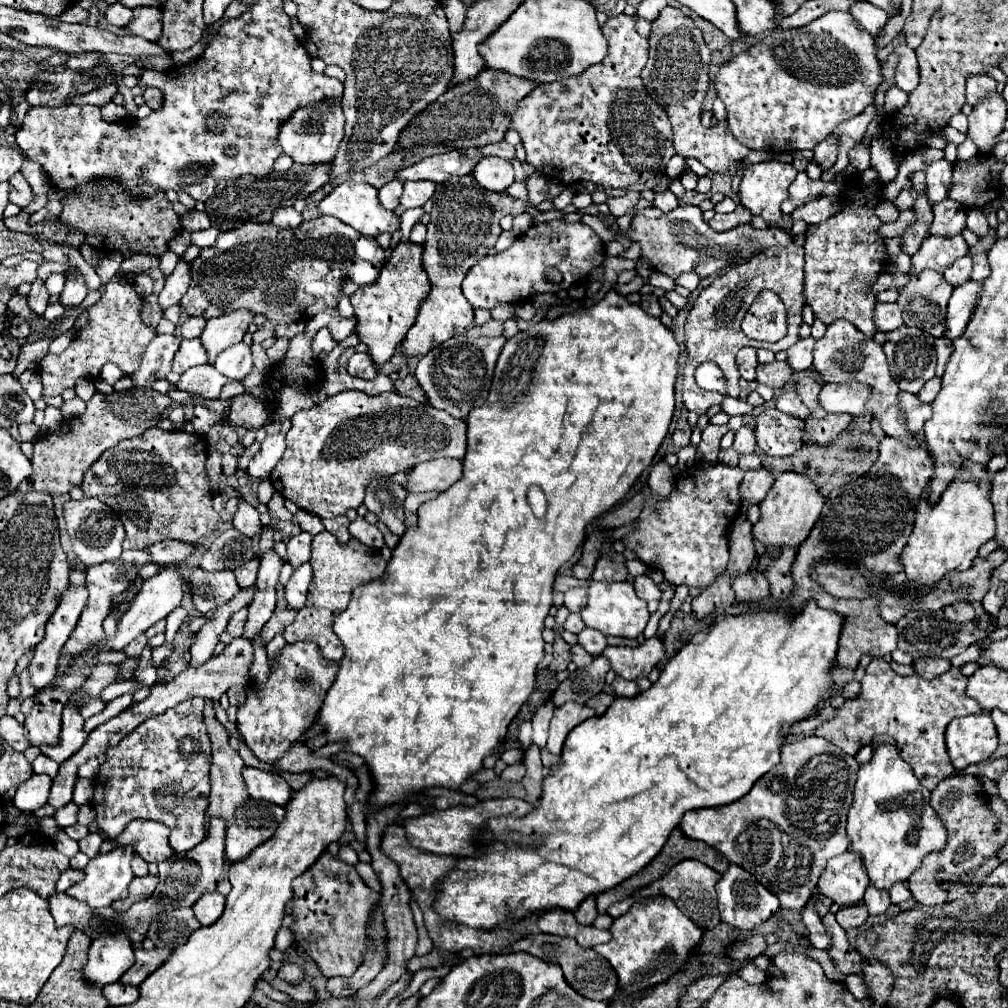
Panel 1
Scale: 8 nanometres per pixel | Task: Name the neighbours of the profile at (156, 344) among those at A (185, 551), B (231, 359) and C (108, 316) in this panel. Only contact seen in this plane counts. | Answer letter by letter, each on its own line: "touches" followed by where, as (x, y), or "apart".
A: apart
B: apart
C: touches (140, 356)

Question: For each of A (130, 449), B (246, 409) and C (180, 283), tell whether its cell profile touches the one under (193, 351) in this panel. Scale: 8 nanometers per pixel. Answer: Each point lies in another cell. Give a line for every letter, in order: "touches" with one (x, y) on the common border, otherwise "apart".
A: apart
B: apart
C: apart

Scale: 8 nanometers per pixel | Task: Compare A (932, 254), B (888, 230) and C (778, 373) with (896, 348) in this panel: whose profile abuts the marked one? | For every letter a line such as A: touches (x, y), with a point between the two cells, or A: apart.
A: apart
B: apart
C: apart

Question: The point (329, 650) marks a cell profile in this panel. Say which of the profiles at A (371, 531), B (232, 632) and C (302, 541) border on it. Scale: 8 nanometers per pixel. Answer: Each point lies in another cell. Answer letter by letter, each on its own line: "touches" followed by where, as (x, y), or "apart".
A: touches (365, 543)
B: apart
C: touches (311, 548)

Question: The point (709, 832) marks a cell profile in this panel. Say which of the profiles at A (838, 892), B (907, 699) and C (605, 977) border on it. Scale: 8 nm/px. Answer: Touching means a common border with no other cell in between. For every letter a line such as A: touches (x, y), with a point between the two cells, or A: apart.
A: touches (826, 864)
B: touches (834, 744)
C: apart

